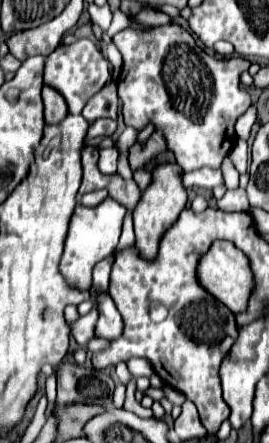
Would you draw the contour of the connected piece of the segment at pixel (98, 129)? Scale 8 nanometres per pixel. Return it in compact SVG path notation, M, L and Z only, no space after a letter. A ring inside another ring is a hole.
M96 119L94 123L90 123L86 141L94 139L94 137L104 137L106 133L114 135L114 131L116 131L116 121L114 119Z

